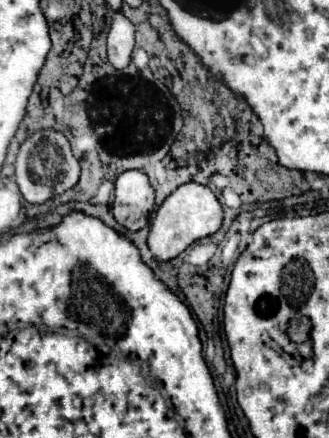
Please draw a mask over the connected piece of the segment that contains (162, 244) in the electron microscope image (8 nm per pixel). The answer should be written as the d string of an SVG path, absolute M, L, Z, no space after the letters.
M188 182L178 186L158 208L154 222L150 224L148 248L156 260L172 260L184 252L194 240L214 234L222 224L222 206L208 186Z

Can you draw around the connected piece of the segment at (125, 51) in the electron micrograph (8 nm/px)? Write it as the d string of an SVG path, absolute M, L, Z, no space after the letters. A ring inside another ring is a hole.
M112 14L112 24L108 32L108 62L122 70L130 62L130 54L134 50L134 24L122 14Z

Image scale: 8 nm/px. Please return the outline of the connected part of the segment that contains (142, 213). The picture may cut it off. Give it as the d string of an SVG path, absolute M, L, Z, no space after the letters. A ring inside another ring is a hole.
M126 170L116 178L114 218L128 230L148 226L150 212L154 210L154 190L142 170Z

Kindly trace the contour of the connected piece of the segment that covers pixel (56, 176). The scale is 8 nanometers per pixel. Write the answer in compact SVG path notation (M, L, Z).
M42 128L42 130L32 132L20 144L14 164L16 164L18 188L20 188L22 196L32 204L40 204L40 202L48 200L50 196L56 196L56 194L72 188L80 178L80 166L70 150L68 138L54 128Z

